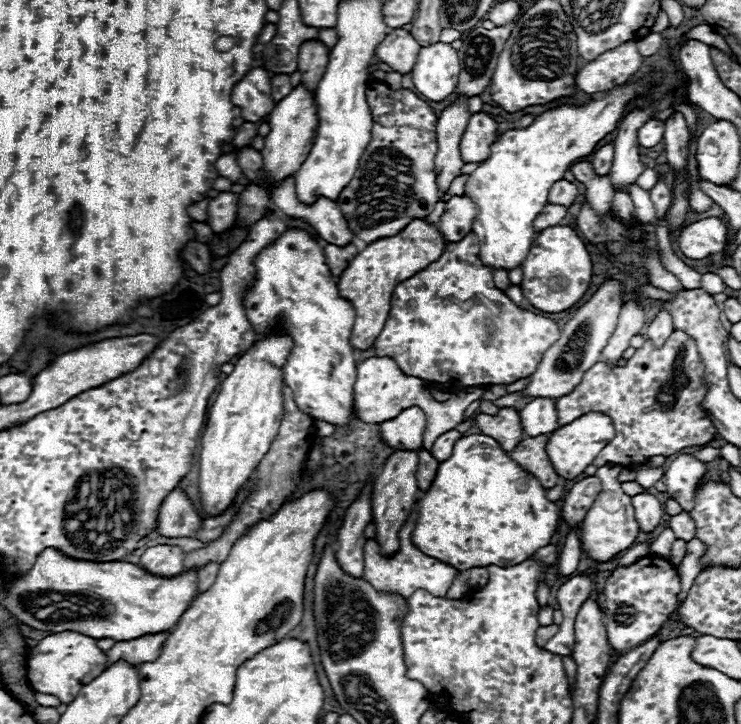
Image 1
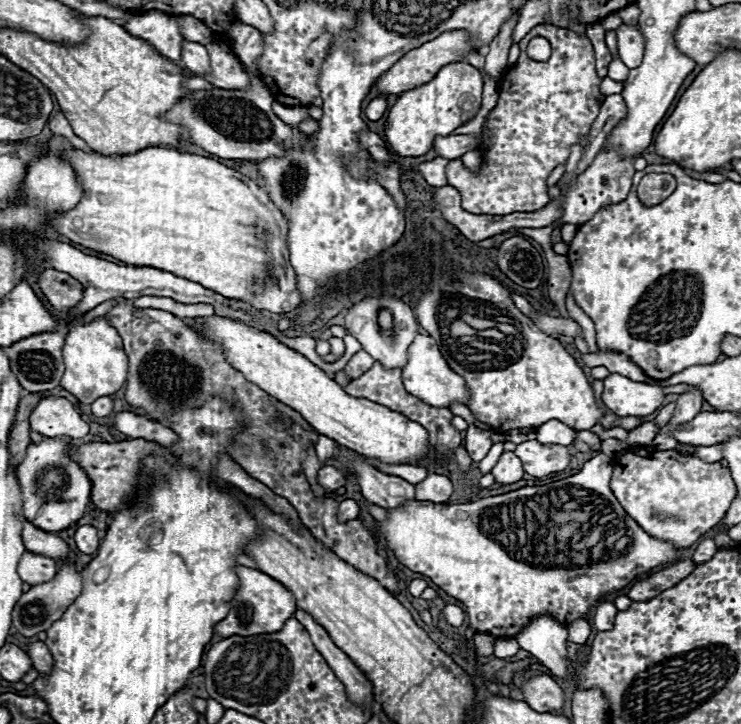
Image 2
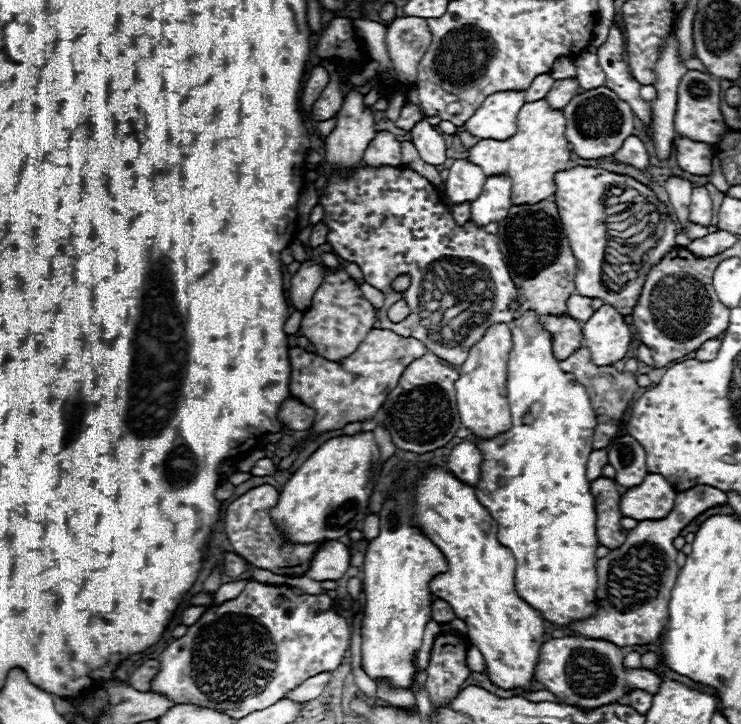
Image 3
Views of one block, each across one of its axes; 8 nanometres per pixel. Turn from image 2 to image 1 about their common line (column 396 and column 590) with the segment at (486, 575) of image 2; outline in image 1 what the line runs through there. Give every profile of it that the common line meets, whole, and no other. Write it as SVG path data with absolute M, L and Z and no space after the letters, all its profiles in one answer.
M610 464L598 468L596 476L602 480L602 490L600 490L596 502L592 504L590 512L586 514L582 528L580 528L582 550L596 562L608 562L610 558L614 558L622 550L630 548L640 534L638 522L634 518L634 506L630 502L630 496L622 492L620 482L616 480L620 470L622 470L622 466L610 466Z

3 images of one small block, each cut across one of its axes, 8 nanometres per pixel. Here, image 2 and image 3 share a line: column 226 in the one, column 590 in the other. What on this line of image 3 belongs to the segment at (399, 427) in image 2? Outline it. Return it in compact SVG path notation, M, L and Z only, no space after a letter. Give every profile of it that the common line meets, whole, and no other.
M608 304L598 308L588 322L582 324L582 336L584 336L584 346L590 350L590 360L596 366L610 366L618 360L622 360L628 352L630 346L630 328L624 322L624 318Z

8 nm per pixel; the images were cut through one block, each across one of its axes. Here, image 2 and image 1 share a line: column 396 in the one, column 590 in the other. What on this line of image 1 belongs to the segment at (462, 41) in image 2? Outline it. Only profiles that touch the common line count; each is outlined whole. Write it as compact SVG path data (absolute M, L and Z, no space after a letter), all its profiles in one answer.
M626 42L616 50L606 50L596 60L580 68L576 76L576 86L588 94L606 92L628 82L640 66L642 56L636 48L636 42Z

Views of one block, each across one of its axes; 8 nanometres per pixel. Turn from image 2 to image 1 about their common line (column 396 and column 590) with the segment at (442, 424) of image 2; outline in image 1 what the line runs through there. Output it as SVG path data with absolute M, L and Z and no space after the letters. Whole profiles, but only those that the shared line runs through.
M672 332L662 348L654 348L646 340L626 366L608 368L604 362L598 362L586 372L574 392L554 400L558 424L570 424L584 412L602 412L612 418L616 438L594 458L598 468L608 462L622 466L642 464L652 456L672 456L684 448L706 446L718 432L700 406L706 394L702 374L704 366L696 344L684 332Z

